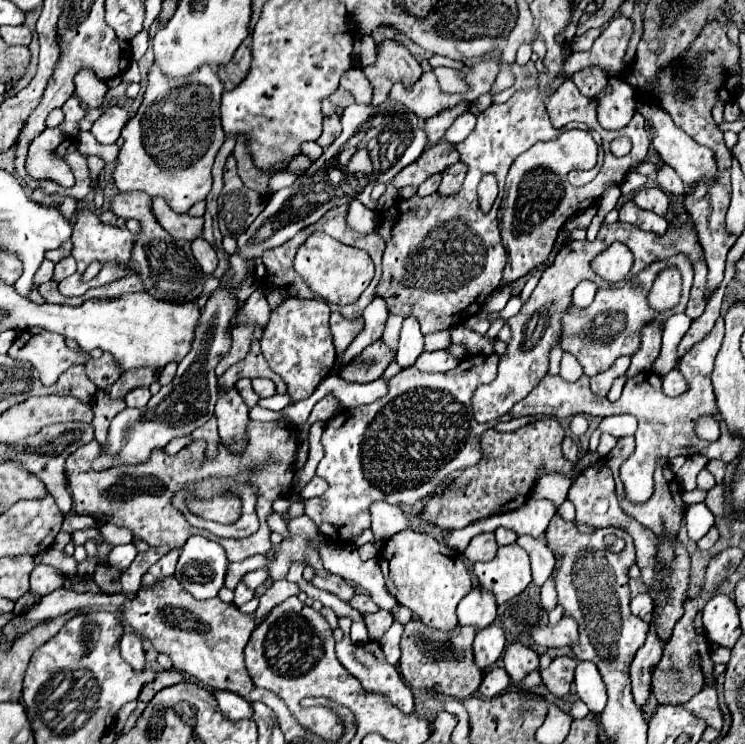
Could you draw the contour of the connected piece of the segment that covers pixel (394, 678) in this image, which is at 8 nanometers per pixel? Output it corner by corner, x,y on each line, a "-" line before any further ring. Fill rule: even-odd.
340,618
340,628
344,630
344,640
336,644
336,656
340,660
340,664
354,676
360,680
362,688
366,692
376,692
376,694
382,694
386,696
396,708
400,708
404,714
412,714
414,712
414,696
412,696
412,690
402,682
400,678
400,672
396,670
396,666
392,664
386,664
386,658
382,654
382,648
378,642
367,642
359,645
354,644
350,638
348,638
348,624
352,624
348,618

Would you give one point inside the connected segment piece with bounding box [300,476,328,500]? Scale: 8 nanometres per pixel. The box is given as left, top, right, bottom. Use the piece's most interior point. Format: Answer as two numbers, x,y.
316,486

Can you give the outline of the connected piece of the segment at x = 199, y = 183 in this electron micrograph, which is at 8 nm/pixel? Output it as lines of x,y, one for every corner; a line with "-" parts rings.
156,66
148,74
148,86
142,104
134,118
122,130
122,150
118,154
118,166
114,170
114,180
118,190
142,190
150,196
162,196
174,212
188,212
188,208
200,200
206,200
212,186
212,162
218,148
224,142
224,130
220,124
220,100
222,84
212,66
204,66
184,80
168,80

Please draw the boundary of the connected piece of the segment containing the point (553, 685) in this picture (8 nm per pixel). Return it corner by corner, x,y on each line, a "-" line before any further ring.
556,656
546,670
540,670
544,686
552,694
556,694
560,698
566,698
568,692
570,692
570,684
574,680
574,668
576,668
576,660
574,658

